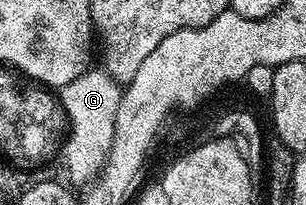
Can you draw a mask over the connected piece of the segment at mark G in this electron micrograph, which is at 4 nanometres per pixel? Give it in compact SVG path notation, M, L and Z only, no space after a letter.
M103 69L84 71L77 79L59 88L58 98L64 107L68 126L62 143L62 160L69 177L79 185L91 184L104 167L114 141L121 94L121 84Z

